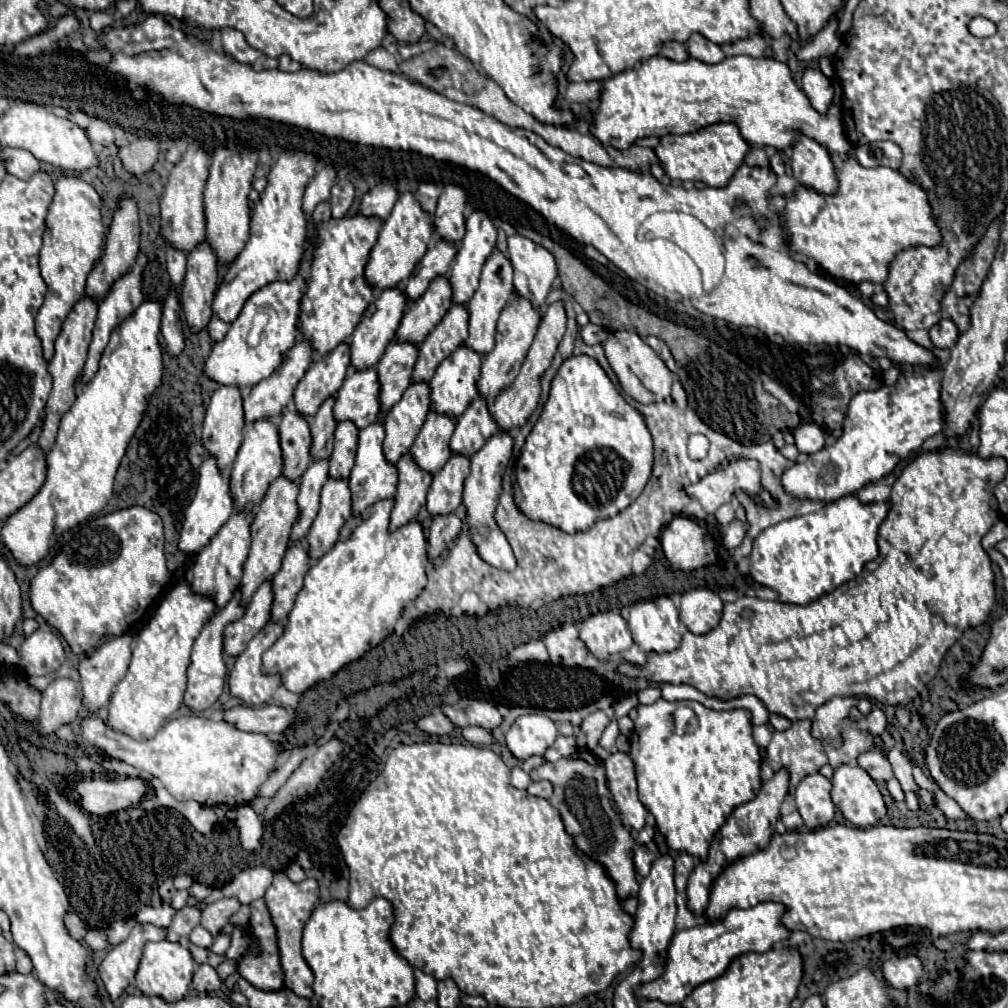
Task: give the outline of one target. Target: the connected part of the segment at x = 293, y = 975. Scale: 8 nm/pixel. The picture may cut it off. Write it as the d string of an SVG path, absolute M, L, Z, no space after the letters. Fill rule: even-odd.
M278 872L274 874L274 882L272 886L266 890L266 906L270 910L272 922L276 926L276 934L278 934L278 950L280 950L280 964L284 970L284 986L288 990L292 990L294 994L298 994L300 998L312 998L314 990L312 990L312 982L314 982L314 974L310 970L310 966L306 964L304 956L302 956L302 930L306 920L310 918L312 910L316 908L316 900L318 900L318 884L312 878L306 878L300 884L294 884L292 880L286 878L286 874Z

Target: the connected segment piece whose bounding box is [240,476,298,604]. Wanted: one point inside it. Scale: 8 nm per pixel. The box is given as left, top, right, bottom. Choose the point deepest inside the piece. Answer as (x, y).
(271, 528)

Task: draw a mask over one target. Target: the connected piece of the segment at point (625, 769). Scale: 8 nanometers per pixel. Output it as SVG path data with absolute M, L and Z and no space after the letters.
M614 752L604 762L604 766L606 766L608 788L612 792L622 822L634 830L640 830L646 824L648 810L638 798L636 770L632 758L624 752Z

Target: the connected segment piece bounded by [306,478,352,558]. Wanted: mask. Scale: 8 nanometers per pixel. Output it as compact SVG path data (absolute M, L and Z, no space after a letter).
M330 478L322 488L320 512L306 536L310 556L320 558L334 546L346 518L352 516L352 494L346 478Z

